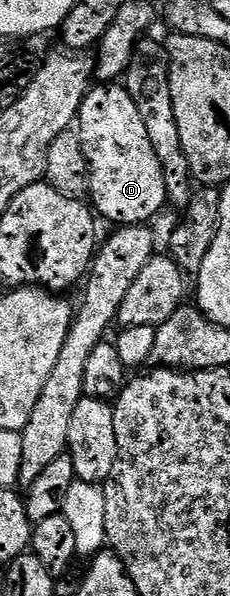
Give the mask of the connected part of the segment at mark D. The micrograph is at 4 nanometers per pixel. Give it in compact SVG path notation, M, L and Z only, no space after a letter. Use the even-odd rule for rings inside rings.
M100 84L93 87L90 92L87 93L85 99L82 100L81 110L78 114L76 121L79 133L79 140L82 144L82 149L85 152L85 158L89 163L90 168L90 191L88 193L89 199L92 198L91 205L97 212L99 217L104 216L106 219L114 222L116 226L123 227L135 227L142 226L149 223L162 208L167 205L167 187L164 186L163 170L160 166L159 159L156 157L156 152L152 148L152 142L149 141L148 130L145 129L144 120L140 117L140 110L136 108L135 102L132 100L132 96L128 94L126 88L120 84Z

